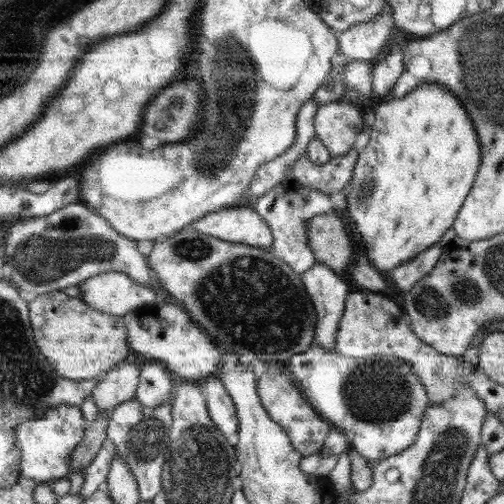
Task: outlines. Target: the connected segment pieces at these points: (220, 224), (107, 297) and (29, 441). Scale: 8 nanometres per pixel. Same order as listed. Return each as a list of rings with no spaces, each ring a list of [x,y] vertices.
[[[228,207],[198,218],[190,226],[201,234],[230,243],[242,243],[265,251],[272,250],[274,236],[265,220],[254,210]]]
[[[103,272],[100,275],[92,276],[92,278],[84,280],[78,286],[82,292],[82,296],[78,298],[81,298],[91,308],[94,308],[98,312],[121,317],[130,312],[130,310],[135,310],[144,305],[154,304],[156,301],[156,292],[152,285],[138,283],[138,281],[134,281],[130,275],[124,272]]]
[[[60,404],[46,409],[38,417],[32,417],[16,425],[14,444],[21,453],[21,476],[35,480],[37,483],[49,483],[62,477],[67,478],[70,473],[68,468],[70,455],[82,439],[89,423],[79,406]]]

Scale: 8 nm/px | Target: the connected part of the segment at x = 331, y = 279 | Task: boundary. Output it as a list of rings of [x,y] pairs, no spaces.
[[[316,261],[303,274],[302,282],[318,315],[313,342],[324,349],[334,349],[338,323],[345,310],[347,295],[352,290],[350,281],[322,261]]]

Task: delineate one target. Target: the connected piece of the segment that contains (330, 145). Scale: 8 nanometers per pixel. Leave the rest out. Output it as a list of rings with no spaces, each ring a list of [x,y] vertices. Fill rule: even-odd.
[[[338,100],[319,104],[314,116],[315,136],[332,157],[346,154],[366,124],[354,104]]]

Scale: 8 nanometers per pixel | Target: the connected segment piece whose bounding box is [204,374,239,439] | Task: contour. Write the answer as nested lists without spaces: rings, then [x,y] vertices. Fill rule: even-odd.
[[[216,374],[206,377],[204,388],[206,388],[208,415],[216,423],[216,427],[227,436],[227,439],[237,434],[239,422],[234,401],[224,388],[220,377]]]

